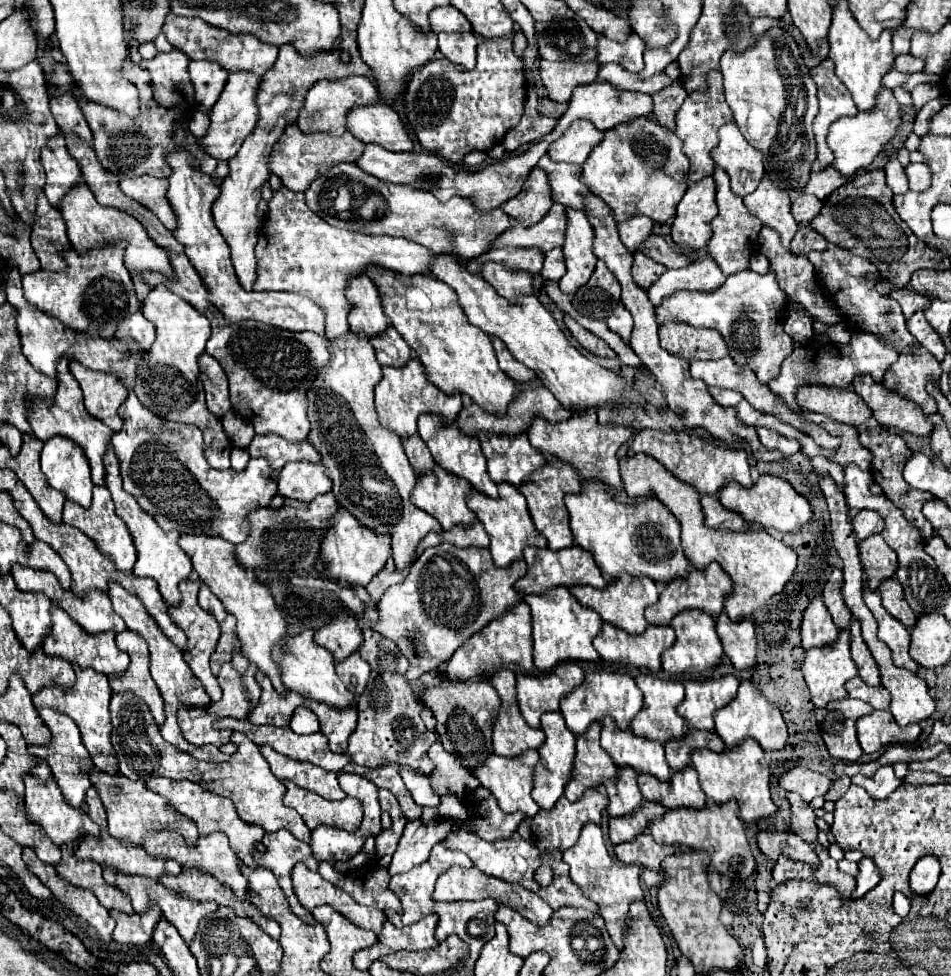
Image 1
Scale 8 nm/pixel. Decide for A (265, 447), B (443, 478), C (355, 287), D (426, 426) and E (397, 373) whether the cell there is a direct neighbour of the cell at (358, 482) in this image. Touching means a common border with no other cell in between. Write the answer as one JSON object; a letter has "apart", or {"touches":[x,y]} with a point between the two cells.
{"A":{"touches":[315,449]},"B":{"touches":[421,508]},"C":{"touches":[359,333]},"D":"apart","E":{"touches":[376,409]}}

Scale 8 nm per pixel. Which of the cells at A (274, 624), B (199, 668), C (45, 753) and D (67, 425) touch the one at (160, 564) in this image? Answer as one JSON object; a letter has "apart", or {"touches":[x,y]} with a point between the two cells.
{"A":{"touches":[185,552]},"B":{"touches":[180,592]},"C":"apart","D":{"touches":[104,465]}}

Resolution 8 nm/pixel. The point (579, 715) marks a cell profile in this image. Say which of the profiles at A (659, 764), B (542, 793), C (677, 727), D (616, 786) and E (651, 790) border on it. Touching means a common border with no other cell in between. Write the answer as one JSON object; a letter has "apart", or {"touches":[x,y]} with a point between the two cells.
{"A":{"touches":[615,723]},"B":{"touches":[566,725]},"C":{"touches":[642,702]},"D":"apart","E":"apart"}

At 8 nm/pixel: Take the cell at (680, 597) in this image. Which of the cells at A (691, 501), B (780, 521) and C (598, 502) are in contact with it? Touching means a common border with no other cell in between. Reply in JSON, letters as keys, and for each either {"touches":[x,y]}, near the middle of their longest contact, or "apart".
{"A":{"touches":[724,572]},"B":"apart","C":{"touches":[679,577]}}

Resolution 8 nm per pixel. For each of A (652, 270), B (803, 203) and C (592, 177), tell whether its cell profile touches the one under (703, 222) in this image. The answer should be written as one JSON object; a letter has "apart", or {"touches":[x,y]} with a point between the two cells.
{"A":"apart","B":"apart","C":{"touches":[678,202]}}

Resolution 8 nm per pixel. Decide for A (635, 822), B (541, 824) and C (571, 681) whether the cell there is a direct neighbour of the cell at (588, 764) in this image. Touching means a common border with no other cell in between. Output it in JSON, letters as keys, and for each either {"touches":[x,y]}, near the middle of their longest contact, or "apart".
{"A":"apart","B":{"touches":[581,796]},"C":"apart"}

